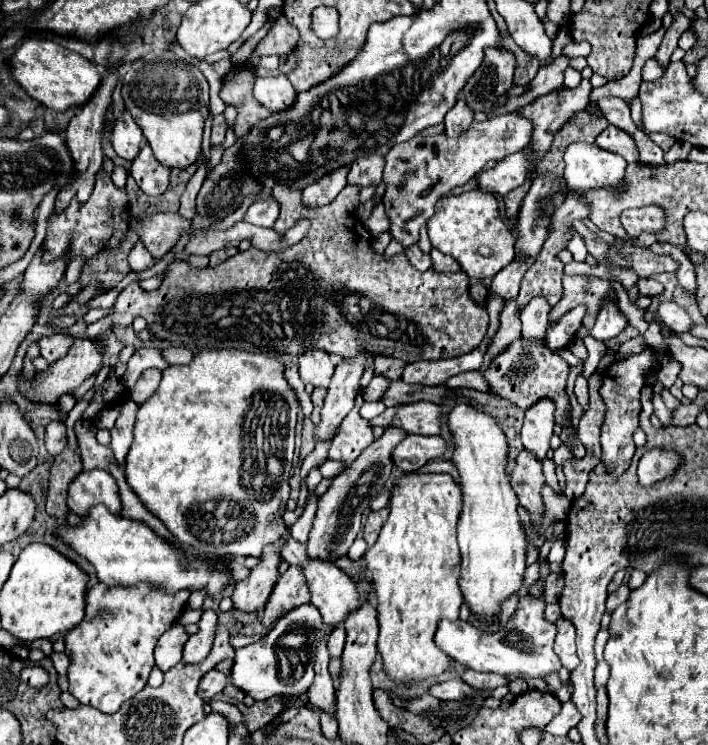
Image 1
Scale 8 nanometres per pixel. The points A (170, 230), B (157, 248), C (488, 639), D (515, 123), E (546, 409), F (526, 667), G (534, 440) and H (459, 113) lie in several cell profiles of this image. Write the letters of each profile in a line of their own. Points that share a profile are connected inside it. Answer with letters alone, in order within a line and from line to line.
A B
C F
D
E G
H

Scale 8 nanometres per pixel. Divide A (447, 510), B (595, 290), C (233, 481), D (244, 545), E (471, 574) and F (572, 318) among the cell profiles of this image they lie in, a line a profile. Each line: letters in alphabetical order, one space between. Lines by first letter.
A
B
C D
E
F

